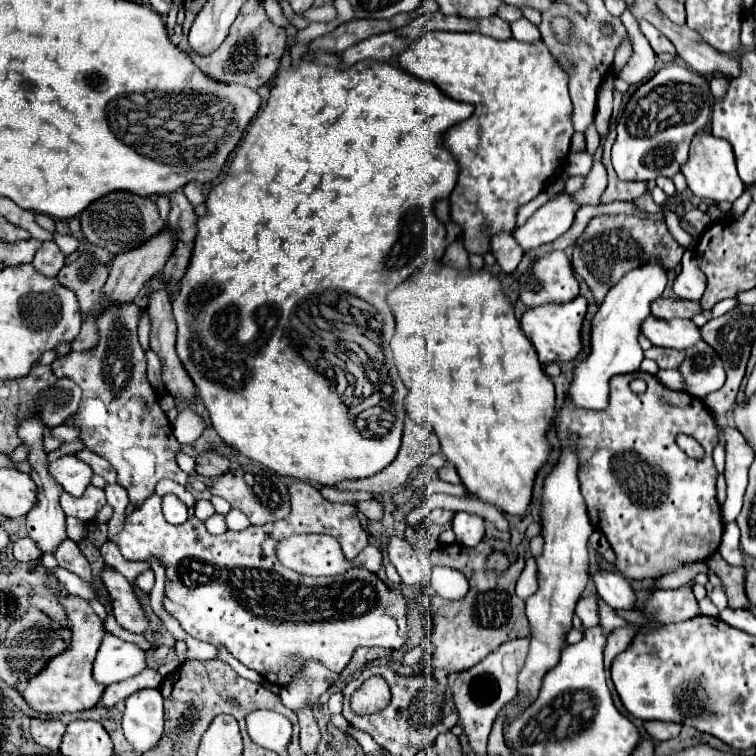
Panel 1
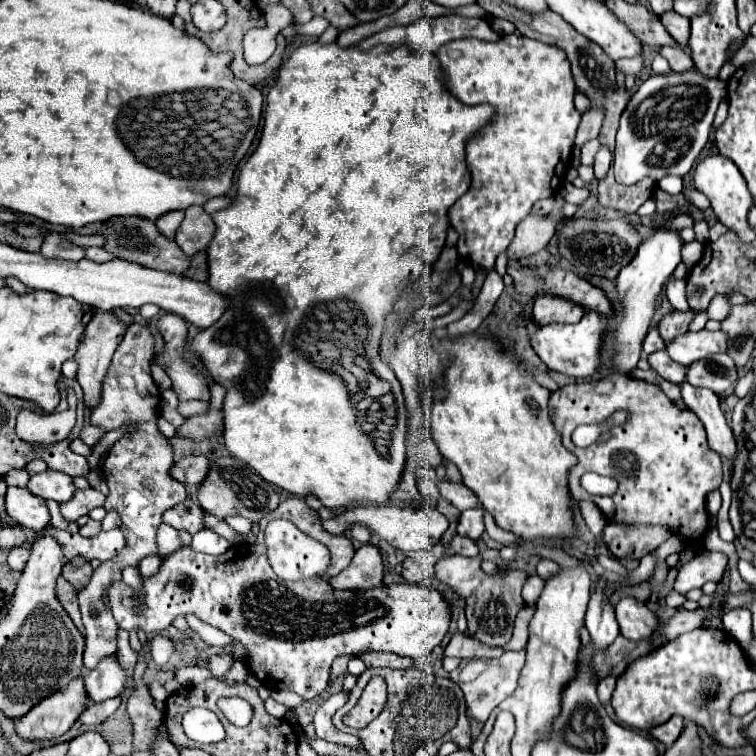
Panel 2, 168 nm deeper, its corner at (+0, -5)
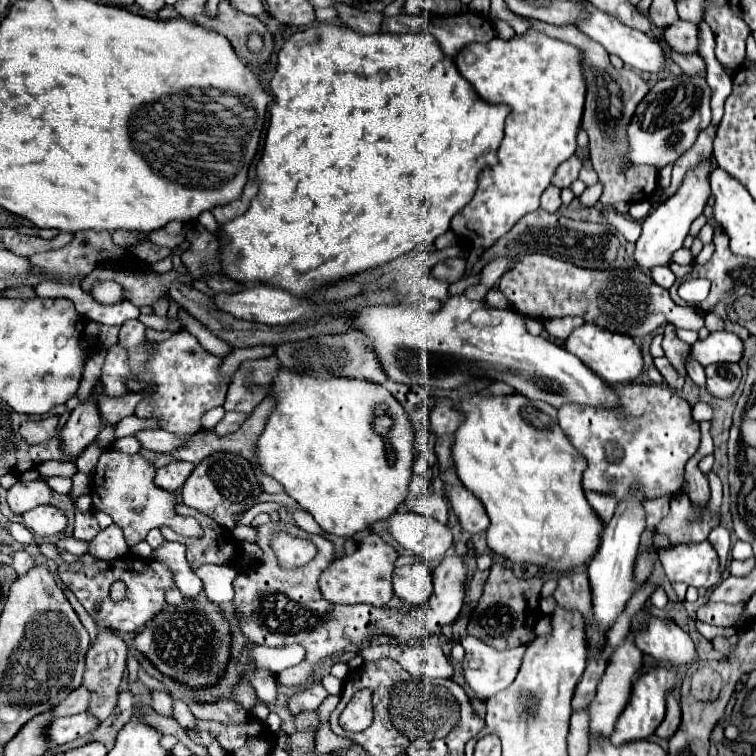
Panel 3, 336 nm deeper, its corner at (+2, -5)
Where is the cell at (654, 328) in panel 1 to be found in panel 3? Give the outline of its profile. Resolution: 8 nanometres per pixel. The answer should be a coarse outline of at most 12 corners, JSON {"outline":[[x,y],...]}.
{"outline":[[712,332],[690,354],[702,366],[740,362],[744,342]]}

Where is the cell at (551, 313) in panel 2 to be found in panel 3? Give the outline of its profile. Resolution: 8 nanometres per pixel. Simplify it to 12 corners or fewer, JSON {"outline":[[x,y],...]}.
{"outline":[[582,318],[544,320],[546,332],[564,342],[574,328],[582,326]]}

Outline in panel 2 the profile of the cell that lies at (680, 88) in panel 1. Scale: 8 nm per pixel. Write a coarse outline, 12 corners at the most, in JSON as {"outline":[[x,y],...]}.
{"outline":[[650,76],[620,116],[616,182],[686,176],[726,82]]}

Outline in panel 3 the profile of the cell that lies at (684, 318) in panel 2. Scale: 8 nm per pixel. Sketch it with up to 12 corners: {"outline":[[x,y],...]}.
{"outline":[[672,324],[664,328],[662,348],[670,364],[686,376],[682,342]]}

